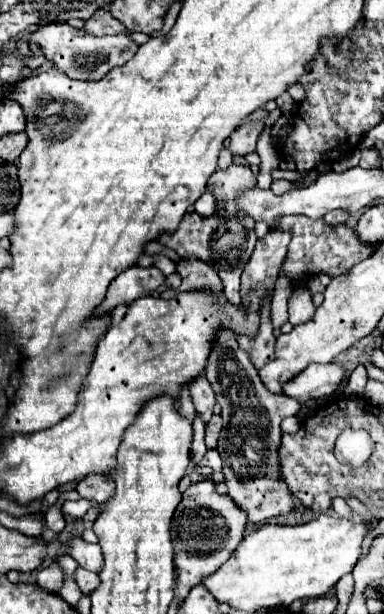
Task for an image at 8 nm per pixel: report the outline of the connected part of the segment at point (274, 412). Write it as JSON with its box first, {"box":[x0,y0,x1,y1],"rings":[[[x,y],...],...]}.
{"box":[204,329,302,523],"rings":[[[232,329],[218,331],[204,375],[208,377],[216,399],[222,405],[224,427],[220,431],[216,449],[222,457],[222,473],[224,483],[228,485],[228,497],[246,511],[248,523],[262,523],[266,519],[282,517],[278,513],[276,501],[294,501],[294,495],[280,475],[280,421],[298,413],[302,403],[288,395],[268,393],[268,389],[260,383],[250,355],[240,349]]]}

